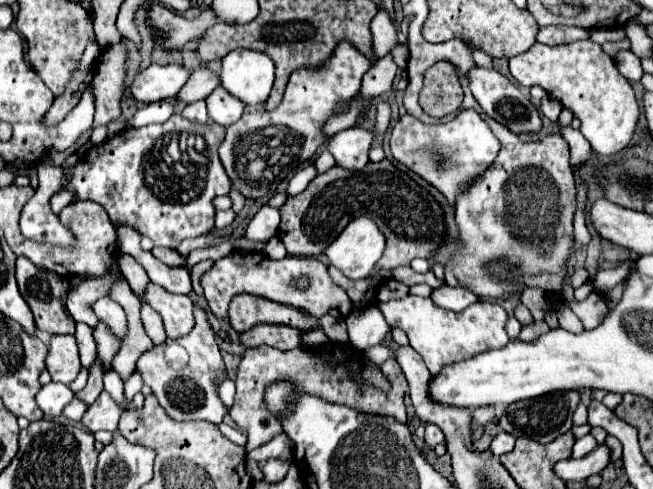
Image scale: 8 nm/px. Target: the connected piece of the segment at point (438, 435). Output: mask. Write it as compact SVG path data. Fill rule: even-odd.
M425 423L425 443L429 447L435 447L439 443L445 443L445 435L441 433L441 429L433 423Z

